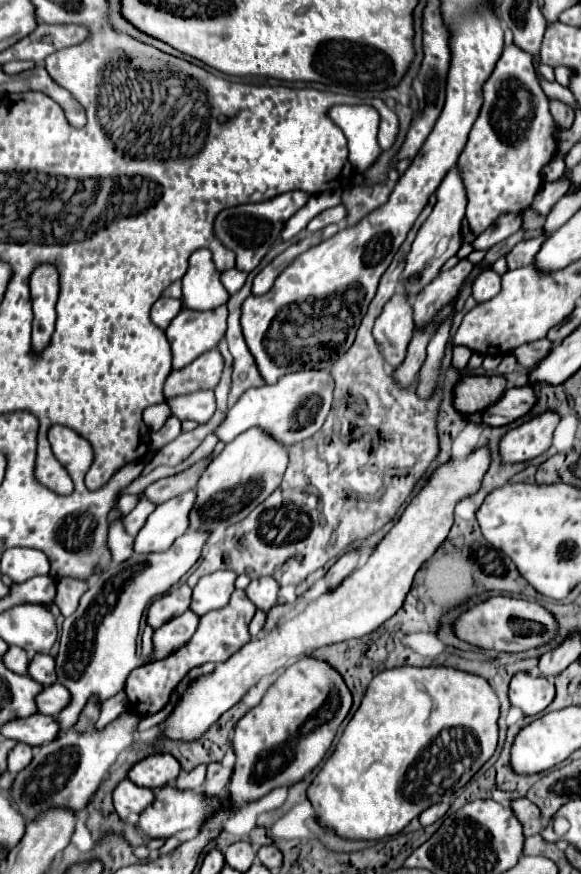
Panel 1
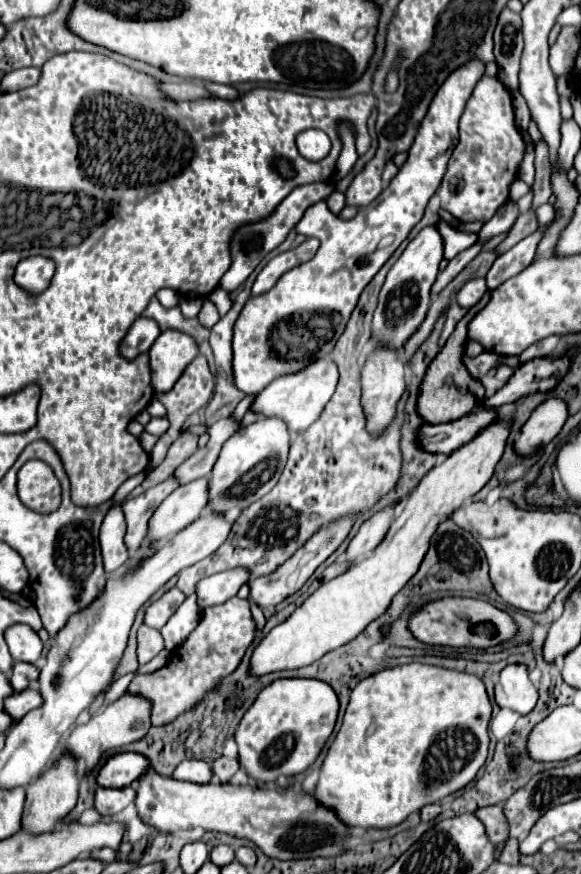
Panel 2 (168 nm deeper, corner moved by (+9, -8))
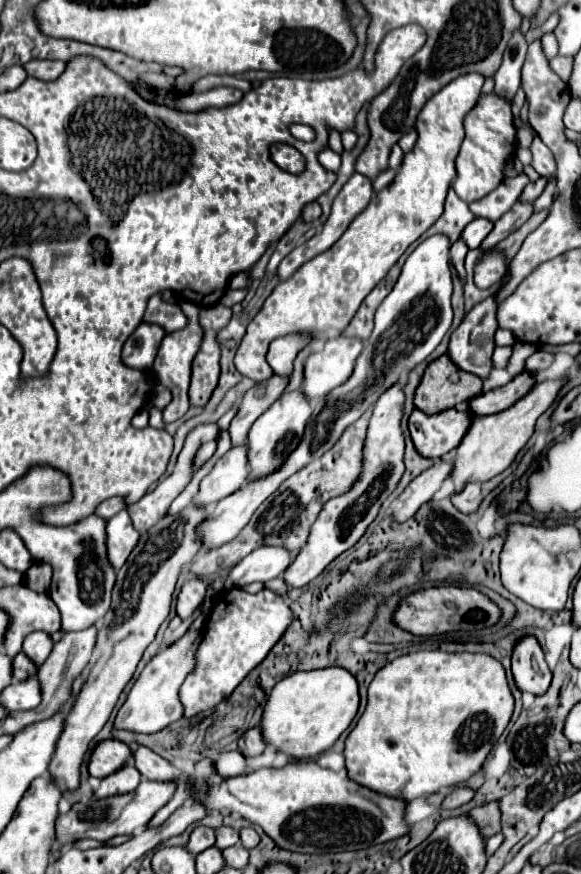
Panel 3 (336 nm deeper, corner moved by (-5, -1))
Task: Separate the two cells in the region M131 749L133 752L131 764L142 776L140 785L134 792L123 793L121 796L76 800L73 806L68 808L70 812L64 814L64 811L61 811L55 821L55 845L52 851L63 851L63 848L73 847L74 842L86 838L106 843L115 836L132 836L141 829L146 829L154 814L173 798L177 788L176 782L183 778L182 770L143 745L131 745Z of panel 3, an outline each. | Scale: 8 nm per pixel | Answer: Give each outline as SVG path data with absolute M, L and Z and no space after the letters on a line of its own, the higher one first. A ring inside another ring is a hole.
M131 745L133 759L131 764L140 772L142 779L151 781L179 781L183 778L182 770L172 765L169 760L150 751L149 748Z
M141 779L134 792L123 793L121 796L109 796L102 799L86 798L76 800L70 812L61 811L55 821L55 845L52 851L63 851L63 848L73 847L78 840L92 840L106 843L107 840L121 835L133 835L146 829L154 814L173 798L177 788L175 781L151 781Z

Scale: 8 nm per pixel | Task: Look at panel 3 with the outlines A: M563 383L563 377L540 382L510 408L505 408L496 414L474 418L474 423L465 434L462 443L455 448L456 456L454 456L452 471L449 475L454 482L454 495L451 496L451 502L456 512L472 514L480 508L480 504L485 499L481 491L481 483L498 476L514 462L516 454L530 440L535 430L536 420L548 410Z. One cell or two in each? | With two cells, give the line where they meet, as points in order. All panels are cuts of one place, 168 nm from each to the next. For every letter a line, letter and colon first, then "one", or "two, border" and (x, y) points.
A: two, border (480, 483), (470, 482), (454, 495)

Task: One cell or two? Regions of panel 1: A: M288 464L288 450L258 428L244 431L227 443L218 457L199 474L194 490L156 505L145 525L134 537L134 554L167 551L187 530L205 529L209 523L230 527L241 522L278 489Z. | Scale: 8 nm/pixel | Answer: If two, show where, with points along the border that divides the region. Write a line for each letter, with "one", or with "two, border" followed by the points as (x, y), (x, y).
A: two, border (195, 489), (195, 497), (188, 512), (188, 529)

